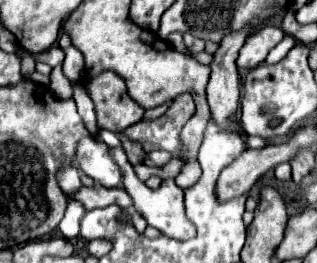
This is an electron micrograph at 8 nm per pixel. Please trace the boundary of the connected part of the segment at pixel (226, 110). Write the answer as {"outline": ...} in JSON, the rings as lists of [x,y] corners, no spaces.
{"outline":[[[252,26],[242,28],[240,32],[232,32],[224,36],[224,40],[220,40],[220,46],[214,52],[214,60],[210,64],[212,74],[206,86],[206,100],[212,118],[218,124],[224,124],[224,120],[238,110],[240,80],[238,80],[236,58],[250,34],[252,34]]]}

